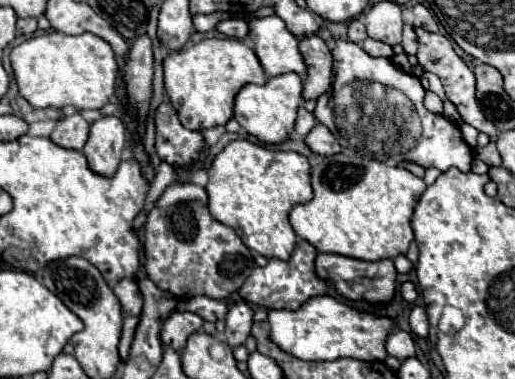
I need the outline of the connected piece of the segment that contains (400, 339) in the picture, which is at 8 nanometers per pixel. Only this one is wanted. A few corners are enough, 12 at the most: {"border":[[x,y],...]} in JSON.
{"border":[[393,331],[387,353],[397,359],[415,355],[413,337],[407,331]]}

